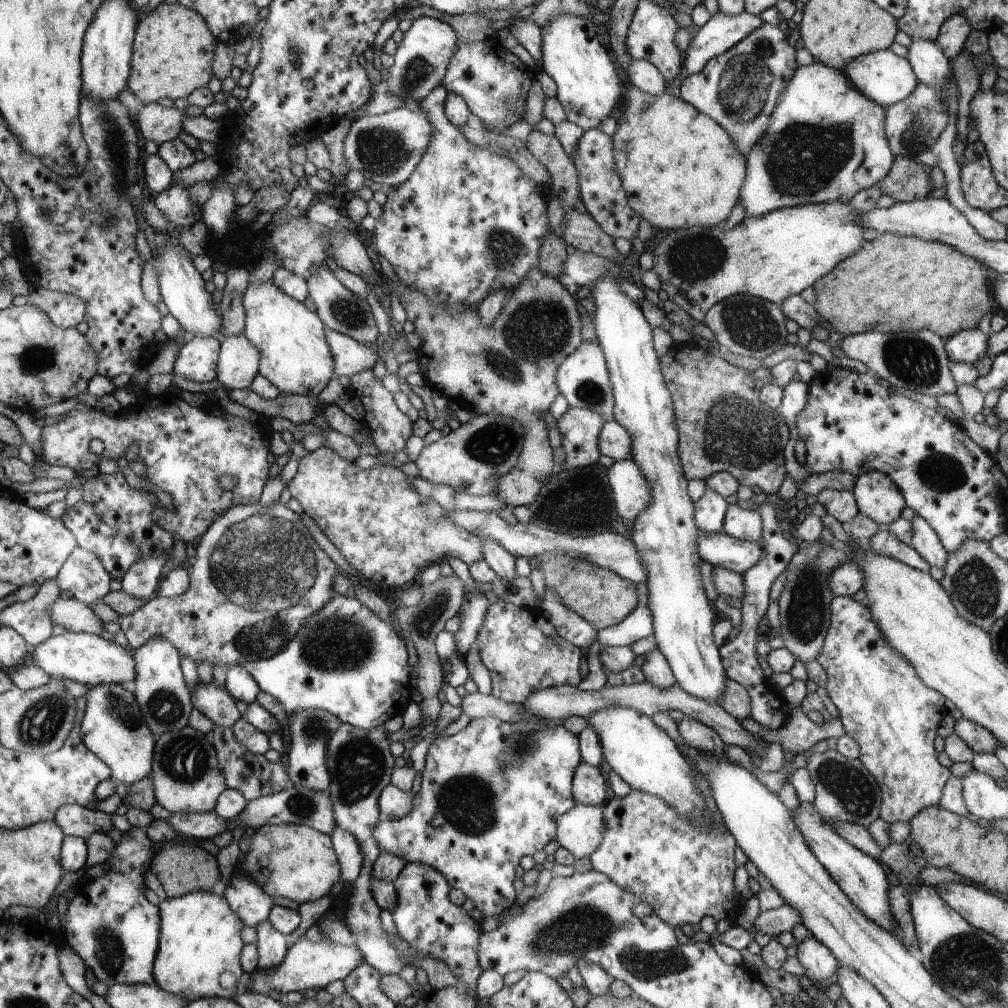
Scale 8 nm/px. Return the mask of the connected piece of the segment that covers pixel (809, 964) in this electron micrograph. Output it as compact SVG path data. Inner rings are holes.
M814 935L796 943L794 948L796 948L794 956L803 964L805 975L810 980L822 983L839 968L837 960L828 947Z

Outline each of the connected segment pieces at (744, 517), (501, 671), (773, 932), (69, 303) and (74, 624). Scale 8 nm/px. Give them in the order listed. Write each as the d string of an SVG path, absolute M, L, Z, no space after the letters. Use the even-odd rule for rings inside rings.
M729 504L724 517L723 532L736 540L760 541L763 520L759 509L742 509L737 504Z
M502 599L492 601L488 610L484 636L478 641L481 647L480 656L491 676L491 694L506 702L523 704L533 692L558 685L577 687L582 680L580 662L585 652L558 636L556 629L538 608L519 607Z
M786 903L781 904L777 909L760 912L754 920L756 930L773 938L786 931L792 932L792 928L796 924L801 924L801 919L798 913L792 907L788 907Z
M40 286L30 291L28 304L42 309L54 323L62 328L76 327L85 320L87 313L86 303L79 296Z
M60 596L51 604L50 618L56 624L62 624L71 633L102 634L105 629L103 622L92 611L90 606L74 597L68 600Z

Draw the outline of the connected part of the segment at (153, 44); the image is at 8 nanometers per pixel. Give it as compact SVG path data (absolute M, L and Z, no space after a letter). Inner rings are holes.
M162 3L156 11L140 18L133 40L130 90L143 104L162 98L188 98L197 88L205 87L213 76L213 63L218 55L218 38L205 18L180 3Z

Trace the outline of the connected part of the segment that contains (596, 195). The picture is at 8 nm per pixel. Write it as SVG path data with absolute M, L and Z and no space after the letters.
M588 129L580 137L577 146L570 152L575 158L572 160L579 174L581 197L593 219L605 229L611 237L634 240L638 232L640 218L632 209L628 201L628 194L624 192L622 183L615 167L613 142L611 136L600 129Z

